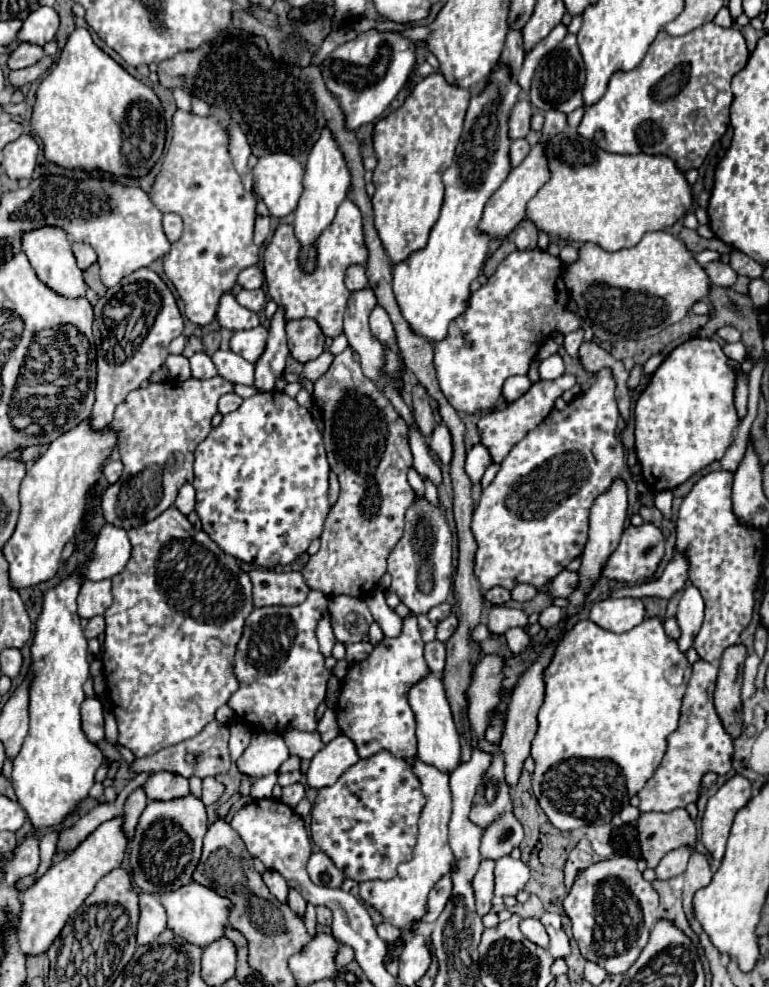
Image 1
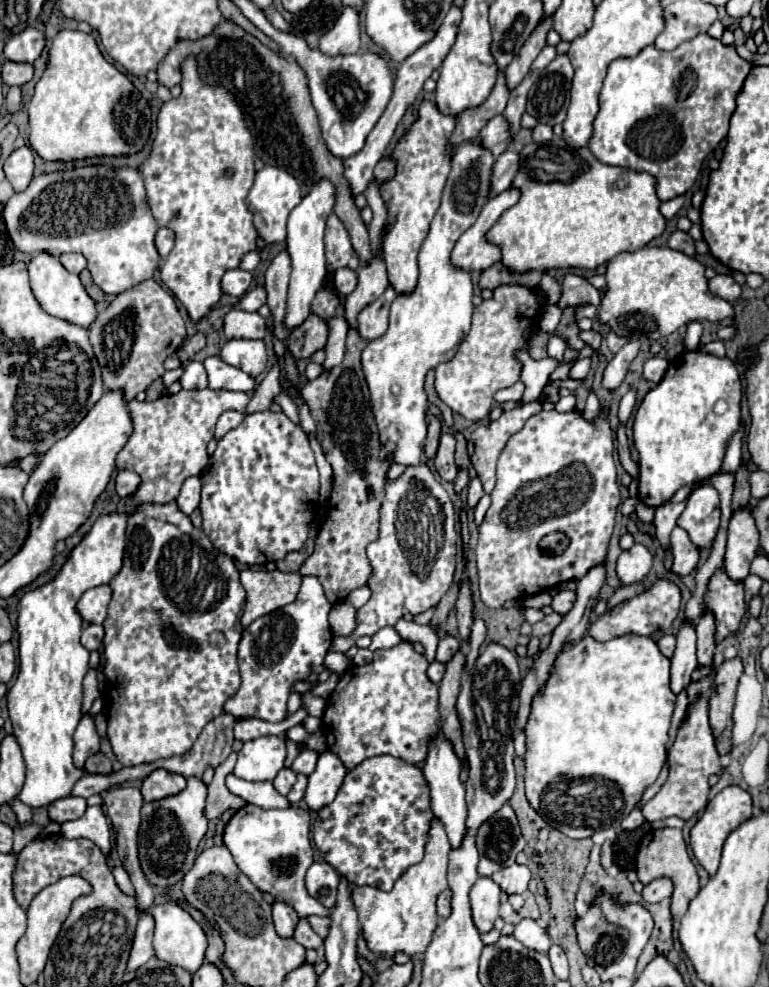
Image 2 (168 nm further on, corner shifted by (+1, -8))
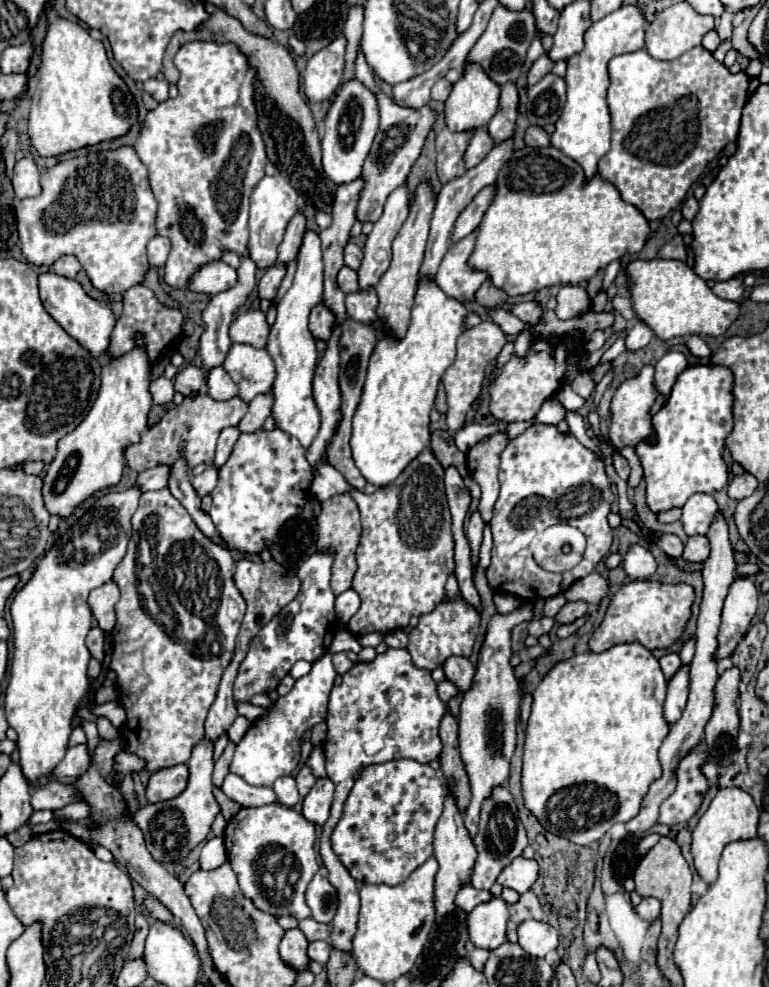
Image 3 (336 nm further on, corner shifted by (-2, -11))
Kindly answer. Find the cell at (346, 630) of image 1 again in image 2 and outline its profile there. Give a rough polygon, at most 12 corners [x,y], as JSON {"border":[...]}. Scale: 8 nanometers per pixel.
{"border":[[346,602],[330,610],[334,636],[352,634],[356,610]]}

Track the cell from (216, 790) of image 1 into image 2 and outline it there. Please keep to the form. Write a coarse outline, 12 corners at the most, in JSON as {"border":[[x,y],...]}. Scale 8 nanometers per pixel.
{"border":[[236,752],[224,760],[208,784],[205,814],[212,820],[246,802],[234,796],[224,778],[234,770]]}

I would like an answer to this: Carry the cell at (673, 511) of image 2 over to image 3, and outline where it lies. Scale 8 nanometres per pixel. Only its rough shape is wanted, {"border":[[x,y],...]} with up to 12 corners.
{"border":[[631,581],[611,599],[589,649],[681,637],[693,587]]}

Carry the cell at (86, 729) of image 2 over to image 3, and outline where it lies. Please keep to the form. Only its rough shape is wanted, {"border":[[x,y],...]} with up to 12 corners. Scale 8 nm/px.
{"border":[[75,745],[53,771],[55,777],[81,777],[89,769],[87,745]]}

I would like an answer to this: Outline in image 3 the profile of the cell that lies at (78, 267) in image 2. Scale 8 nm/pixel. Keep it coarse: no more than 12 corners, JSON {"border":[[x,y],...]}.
{"border":[[61,257],[53,263],[57,275],[75,279],[81,263],[75,257]]}

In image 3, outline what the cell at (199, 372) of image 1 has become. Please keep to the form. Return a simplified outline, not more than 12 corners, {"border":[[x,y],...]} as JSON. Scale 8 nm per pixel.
{"border":[[183,367],[175,377],[175,391],[207,393],[203,369]]}

